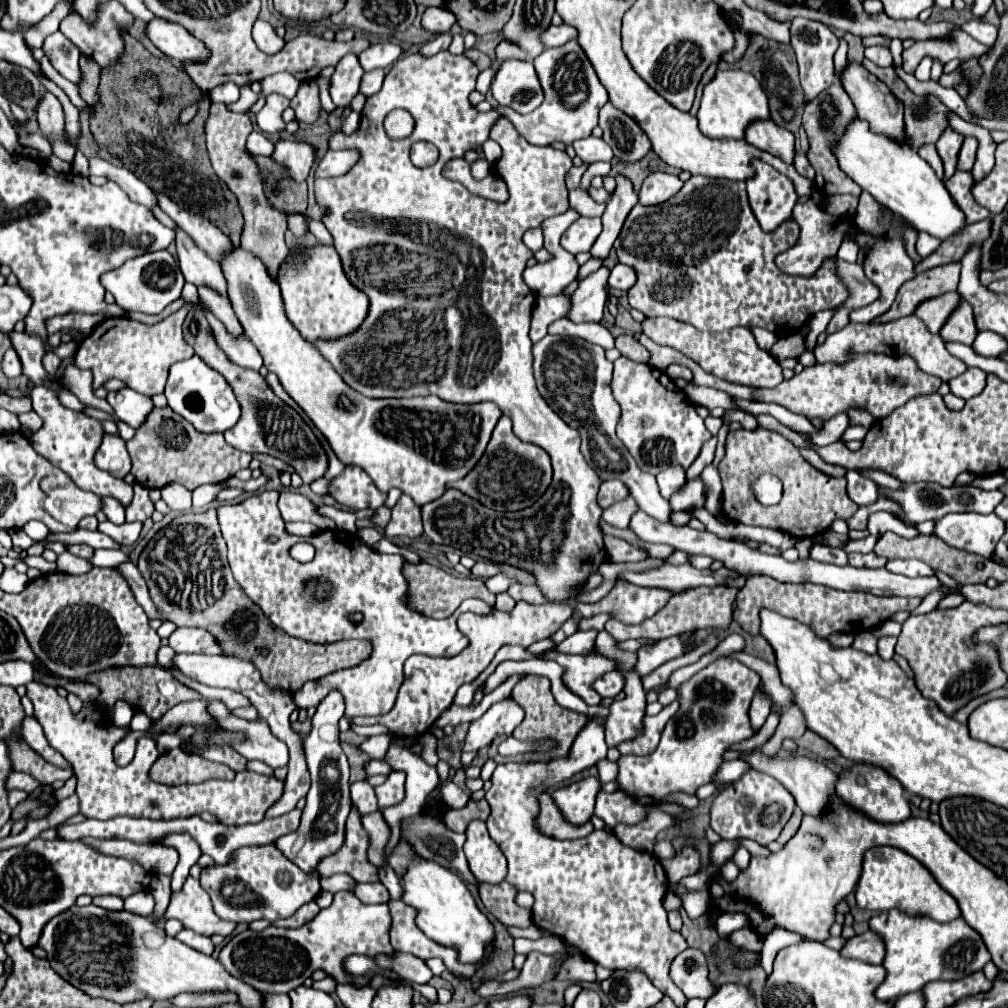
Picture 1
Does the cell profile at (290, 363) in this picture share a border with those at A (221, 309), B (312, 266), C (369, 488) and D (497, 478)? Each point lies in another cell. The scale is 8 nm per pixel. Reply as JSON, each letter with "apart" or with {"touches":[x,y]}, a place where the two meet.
{"A":{"touches":[236,316]},"B":{"touches":[289,319]},"C":{"touches":[368,475]},"D":{"touches":[480,458]}}

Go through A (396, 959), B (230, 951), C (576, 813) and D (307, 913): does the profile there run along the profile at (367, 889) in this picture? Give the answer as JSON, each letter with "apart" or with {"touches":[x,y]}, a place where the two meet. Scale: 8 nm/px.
{"A":"apart","B":{"touches":[367,903]},"C":"apart","D":"apart"}

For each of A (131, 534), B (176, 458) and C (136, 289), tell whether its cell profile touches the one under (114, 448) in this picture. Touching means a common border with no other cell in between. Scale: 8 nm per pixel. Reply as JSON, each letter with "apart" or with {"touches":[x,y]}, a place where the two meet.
{"A":"apart","B":{"touches":[128,455]},"C":"apart"}

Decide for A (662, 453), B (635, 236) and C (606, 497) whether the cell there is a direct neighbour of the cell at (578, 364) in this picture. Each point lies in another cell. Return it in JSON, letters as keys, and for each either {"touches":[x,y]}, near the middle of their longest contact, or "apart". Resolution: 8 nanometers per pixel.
{"A":{"touches":[618,424]},"B":"apart","C":{"touches":[619,482]}}

